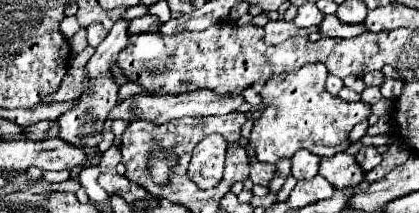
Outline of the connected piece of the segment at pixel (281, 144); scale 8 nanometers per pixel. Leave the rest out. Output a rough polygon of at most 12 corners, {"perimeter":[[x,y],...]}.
{"perimeter":[[307,63],[275,75],[251,145],[261,163],[349,149],[369,117],[325,88],[328,69]]}

